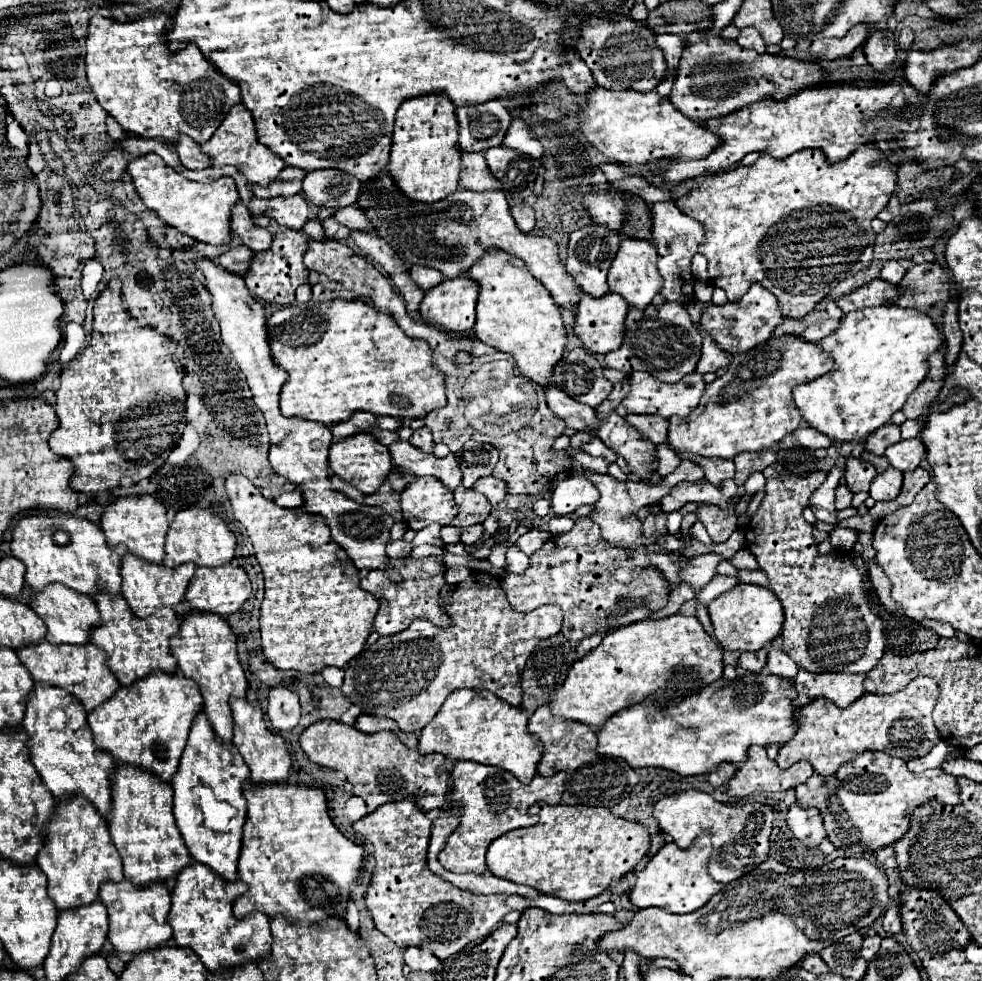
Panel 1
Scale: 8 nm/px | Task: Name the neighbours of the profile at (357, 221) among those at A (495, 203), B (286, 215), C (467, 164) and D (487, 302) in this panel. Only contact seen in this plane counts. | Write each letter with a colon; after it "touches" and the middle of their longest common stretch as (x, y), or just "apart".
A: touches (366, 217)
B: apart
C: apart
D: apart

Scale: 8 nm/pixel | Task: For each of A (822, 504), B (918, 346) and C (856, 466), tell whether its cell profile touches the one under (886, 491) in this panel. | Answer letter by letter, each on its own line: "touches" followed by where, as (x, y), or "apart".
A: apart
B: apart
C: touches (871, 481)

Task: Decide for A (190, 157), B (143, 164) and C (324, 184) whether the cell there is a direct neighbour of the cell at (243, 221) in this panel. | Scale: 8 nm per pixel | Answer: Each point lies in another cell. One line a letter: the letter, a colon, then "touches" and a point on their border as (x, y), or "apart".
A: apart
B: touches (230, 220)
C: apart

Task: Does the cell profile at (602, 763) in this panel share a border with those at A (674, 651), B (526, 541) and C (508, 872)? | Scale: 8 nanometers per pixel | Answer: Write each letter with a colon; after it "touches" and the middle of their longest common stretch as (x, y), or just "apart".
A: touches (570, 719)
B: apart
C: touches (585, 805)

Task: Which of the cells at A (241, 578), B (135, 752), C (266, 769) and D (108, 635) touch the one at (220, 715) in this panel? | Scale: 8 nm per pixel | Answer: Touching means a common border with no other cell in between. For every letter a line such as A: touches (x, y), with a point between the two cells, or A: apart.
A: touches (208, 612)
B: touches (193, 682)
C: touches (232, 714)
D: touches (170, 646)

